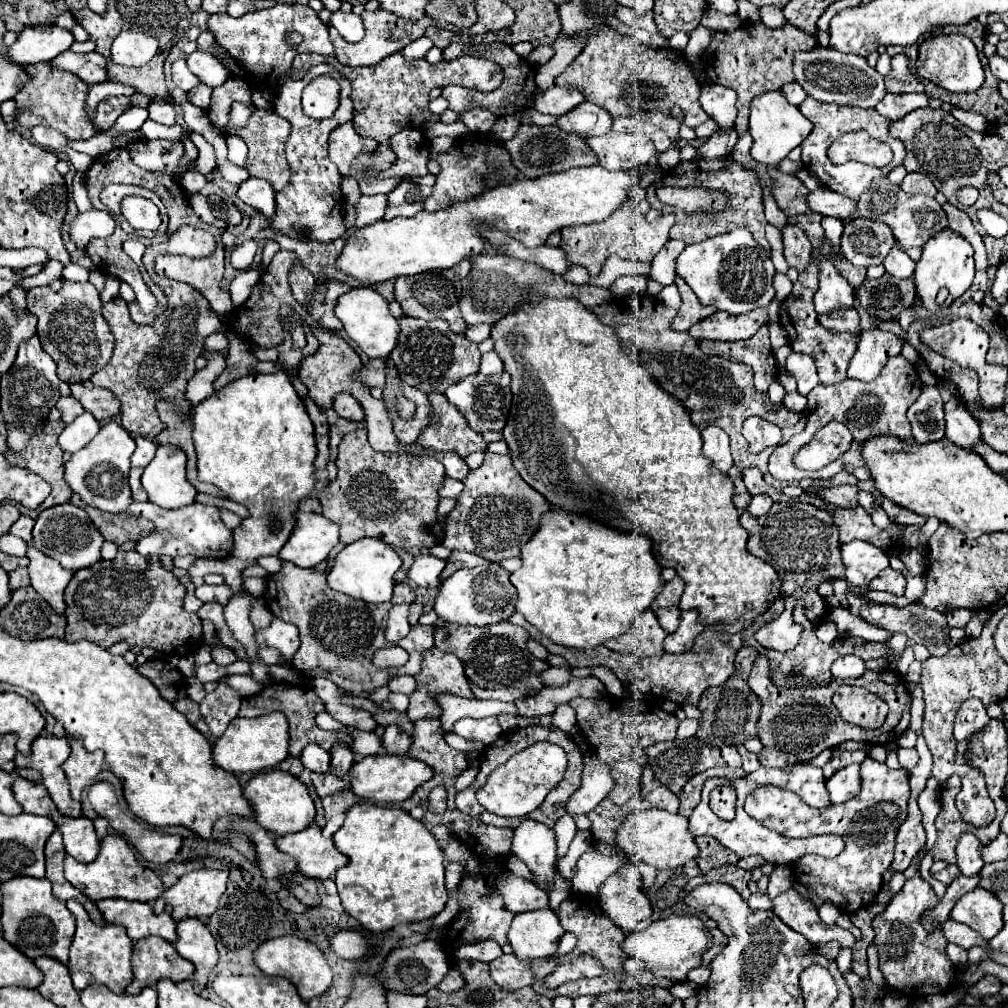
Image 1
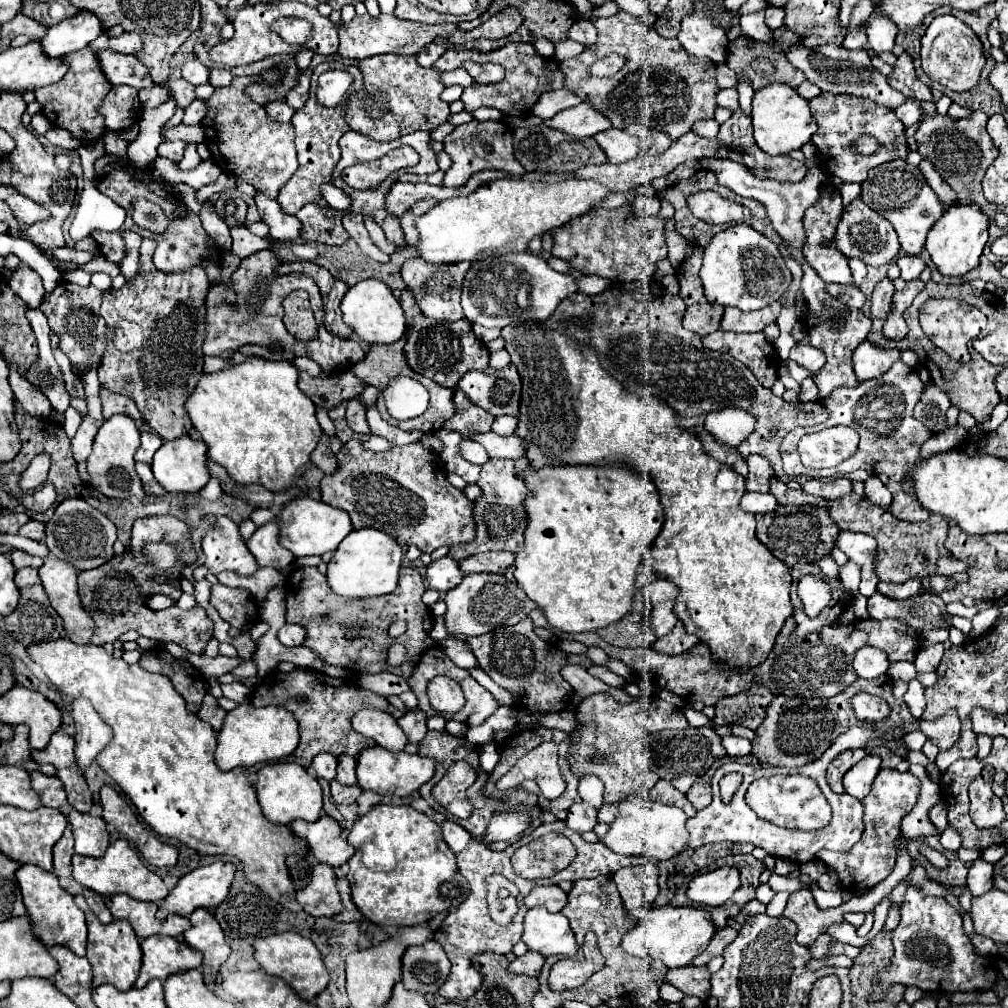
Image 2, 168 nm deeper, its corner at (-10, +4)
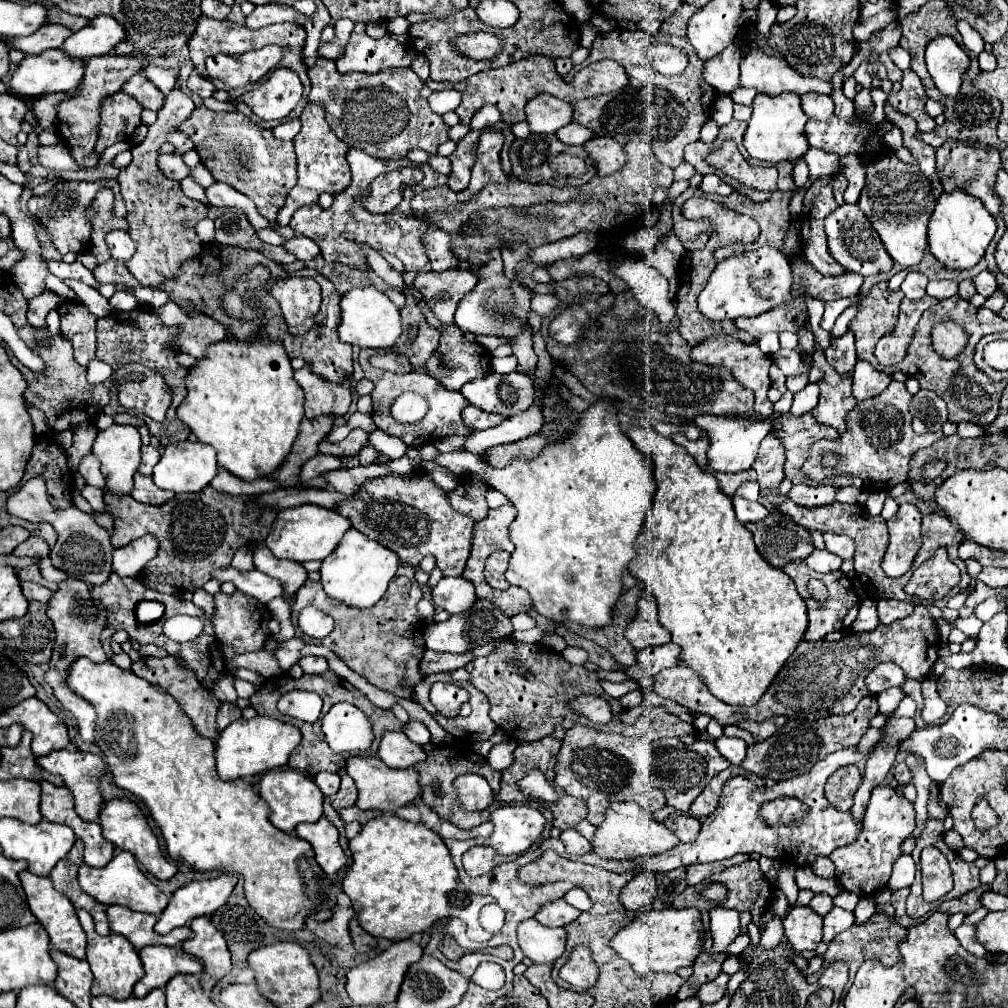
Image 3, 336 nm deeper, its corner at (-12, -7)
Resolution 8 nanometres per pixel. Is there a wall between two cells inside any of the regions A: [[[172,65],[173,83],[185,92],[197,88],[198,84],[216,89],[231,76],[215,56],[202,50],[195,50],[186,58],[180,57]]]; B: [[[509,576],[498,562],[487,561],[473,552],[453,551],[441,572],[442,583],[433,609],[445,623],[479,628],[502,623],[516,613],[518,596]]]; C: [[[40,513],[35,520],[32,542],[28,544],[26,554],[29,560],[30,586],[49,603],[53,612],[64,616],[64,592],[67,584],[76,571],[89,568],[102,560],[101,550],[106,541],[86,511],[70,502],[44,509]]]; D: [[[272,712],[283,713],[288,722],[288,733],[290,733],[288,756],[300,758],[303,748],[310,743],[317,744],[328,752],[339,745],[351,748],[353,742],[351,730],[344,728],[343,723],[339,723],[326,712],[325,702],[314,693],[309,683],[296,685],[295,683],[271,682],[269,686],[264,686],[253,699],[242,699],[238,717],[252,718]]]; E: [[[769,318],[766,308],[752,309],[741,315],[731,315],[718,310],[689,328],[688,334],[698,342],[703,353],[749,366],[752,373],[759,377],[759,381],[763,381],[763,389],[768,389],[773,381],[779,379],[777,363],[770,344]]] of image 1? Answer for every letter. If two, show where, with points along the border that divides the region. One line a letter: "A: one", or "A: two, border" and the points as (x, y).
A: two, border (186, 58), (188, 68), (201, 83)
B: two, border (487, 561), (477, 567), (464, 567), (455, 570), (442, 580)
C: two, border (31, 543), (52, 557), (73, 574)
D: two, border (325, 711), (321, 712), (314, 719), (321, 728), (325, 730), (343, 728)
E: two, border (767, 325), (763, 324), (752, 335), (744, 339), (732, 341), (702, 339), (698, 342)

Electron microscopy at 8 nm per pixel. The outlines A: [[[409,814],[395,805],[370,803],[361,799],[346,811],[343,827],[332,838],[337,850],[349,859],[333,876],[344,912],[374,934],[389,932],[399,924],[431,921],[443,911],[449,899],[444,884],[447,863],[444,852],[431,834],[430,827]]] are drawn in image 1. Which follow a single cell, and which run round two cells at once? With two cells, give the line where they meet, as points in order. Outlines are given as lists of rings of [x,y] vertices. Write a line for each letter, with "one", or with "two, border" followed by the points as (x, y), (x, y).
A: one

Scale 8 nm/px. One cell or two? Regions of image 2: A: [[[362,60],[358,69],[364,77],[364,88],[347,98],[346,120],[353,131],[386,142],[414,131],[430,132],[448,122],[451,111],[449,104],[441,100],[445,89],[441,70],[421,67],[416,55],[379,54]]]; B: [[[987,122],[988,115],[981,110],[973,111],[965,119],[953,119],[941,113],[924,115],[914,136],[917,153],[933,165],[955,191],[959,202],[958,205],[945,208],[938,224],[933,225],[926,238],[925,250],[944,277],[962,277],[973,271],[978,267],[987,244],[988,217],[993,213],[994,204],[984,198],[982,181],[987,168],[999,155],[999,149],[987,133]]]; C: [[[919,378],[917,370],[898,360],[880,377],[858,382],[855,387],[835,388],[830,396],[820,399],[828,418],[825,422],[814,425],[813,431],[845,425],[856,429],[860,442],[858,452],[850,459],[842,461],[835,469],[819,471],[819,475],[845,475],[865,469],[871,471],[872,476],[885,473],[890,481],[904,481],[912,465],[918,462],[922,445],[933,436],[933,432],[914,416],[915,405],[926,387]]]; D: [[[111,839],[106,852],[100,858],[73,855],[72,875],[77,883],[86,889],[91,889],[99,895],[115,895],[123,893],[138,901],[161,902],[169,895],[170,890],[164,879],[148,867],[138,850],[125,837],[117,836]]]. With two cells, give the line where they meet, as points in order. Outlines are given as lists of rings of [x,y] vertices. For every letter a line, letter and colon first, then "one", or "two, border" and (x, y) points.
A: one
B: two, border (959, 203), (975, 203), (987, 218)
C: one
D: one

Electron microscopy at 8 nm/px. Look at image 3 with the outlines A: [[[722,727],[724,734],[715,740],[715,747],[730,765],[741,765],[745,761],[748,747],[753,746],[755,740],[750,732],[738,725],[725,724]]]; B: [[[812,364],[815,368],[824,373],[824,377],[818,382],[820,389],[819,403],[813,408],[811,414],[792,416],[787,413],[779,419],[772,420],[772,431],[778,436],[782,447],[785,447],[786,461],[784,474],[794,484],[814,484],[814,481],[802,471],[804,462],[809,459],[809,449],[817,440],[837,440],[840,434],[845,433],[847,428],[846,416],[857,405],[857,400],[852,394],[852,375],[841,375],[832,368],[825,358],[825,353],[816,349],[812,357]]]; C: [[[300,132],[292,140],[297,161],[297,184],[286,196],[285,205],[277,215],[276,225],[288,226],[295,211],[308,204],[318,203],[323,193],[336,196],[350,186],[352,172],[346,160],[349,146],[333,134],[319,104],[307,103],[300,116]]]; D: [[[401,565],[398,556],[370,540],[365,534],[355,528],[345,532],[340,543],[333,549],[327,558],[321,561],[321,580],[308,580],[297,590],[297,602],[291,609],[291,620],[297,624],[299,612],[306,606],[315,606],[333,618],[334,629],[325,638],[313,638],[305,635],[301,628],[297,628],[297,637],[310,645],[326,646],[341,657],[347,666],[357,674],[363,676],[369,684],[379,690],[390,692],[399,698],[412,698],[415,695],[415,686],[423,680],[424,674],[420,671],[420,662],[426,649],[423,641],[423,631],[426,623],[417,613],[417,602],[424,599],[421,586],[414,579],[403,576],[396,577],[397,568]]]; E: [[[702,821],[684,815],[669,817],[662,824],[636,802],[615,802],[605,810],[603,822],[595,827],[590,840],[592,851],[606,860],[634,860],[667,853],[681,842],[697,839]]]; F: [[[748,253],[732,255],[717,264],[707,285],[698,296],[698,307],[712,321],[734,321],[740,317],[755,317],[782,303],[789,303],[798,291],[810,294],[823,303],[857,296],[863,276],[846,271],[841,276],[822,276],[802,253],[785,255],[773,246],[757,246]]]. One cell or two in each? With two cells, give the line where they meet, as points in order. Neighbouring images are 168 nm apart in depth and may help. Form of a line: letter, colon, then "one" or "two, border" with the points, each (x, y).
A: two, border (723, 735), (739, 737), (748, 746)
B: two, border (811, 413), (819, 423), (831, 426), (839, 434)
C: one
D: two, border (395, 577), (388, 583), (383, 595), (367, 607), (350, 606), (327, 595), (320, 580)
E: two, border (664, 822), (673, 832), (680, 842)
F: two, border (789, 256), (787, 259), (793, 276), (790, 290), (794, 294)

